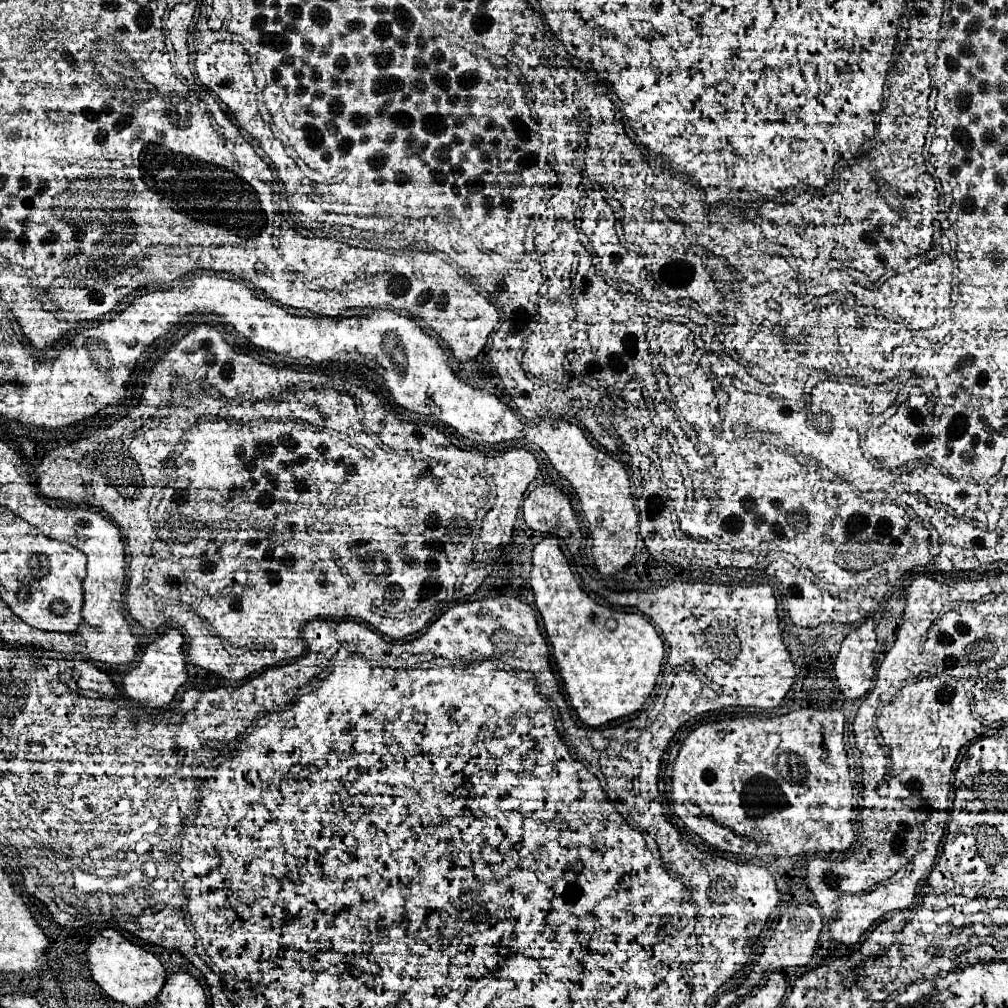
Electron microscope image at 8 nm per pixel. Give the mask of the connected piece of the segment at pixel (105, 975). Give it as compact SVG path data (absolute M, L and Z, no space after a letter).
M115 929L99 931L89 941L89 945L85 949L85 957L87 957L87 969L89 969L93 981L111 999L115 999L123 1005L143 1007L143 1005L155 1001L155 997L159 995L159 991L163 989L165 979L167 979L167 973L165 973L161 961L151 951L145 951L141 945L131 943Z

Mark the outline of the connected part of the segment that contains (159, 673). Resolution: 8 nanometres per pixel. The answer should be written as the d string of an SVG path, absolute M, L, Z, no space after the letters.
M169 629L167 633L159 635L153 643L143 647L141 659L123 675L121 689L127 697L147 707L163 707L175 697L175 691L185 683L185 679L187 669L183 657L183 635L179 629Z

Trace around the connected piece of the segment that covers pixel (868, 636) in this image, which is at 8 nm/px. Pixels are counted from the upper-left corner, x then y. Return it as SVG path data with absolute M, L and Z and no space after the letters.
M867 617L841 641L833 671L839 681L839 689L847 699L859 699L873 689L875 649L877 637L871 617Z

